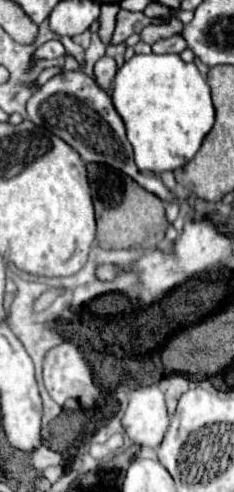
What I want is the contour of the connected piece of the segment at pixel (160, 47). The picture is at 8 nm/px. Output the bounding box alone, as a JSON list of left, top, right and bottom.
[151,34,187,54]

